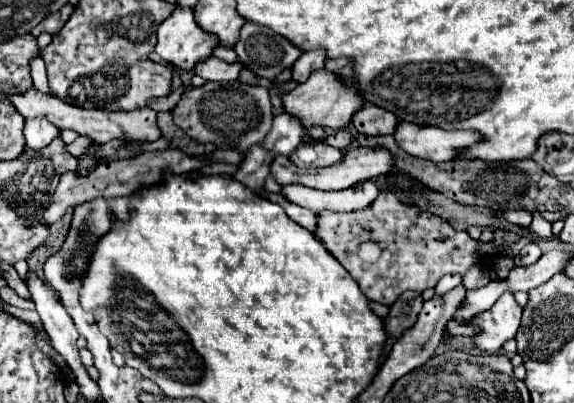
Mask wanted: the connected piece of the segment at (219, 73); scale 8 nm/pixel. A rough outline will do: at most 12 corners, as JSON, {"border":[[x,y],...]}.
{"border":[[209,56],[195,70],[205,80],[237,80],[241,62],[227,62]]}

